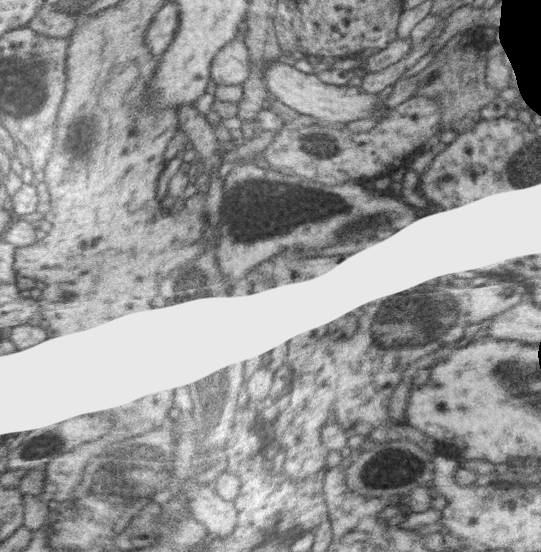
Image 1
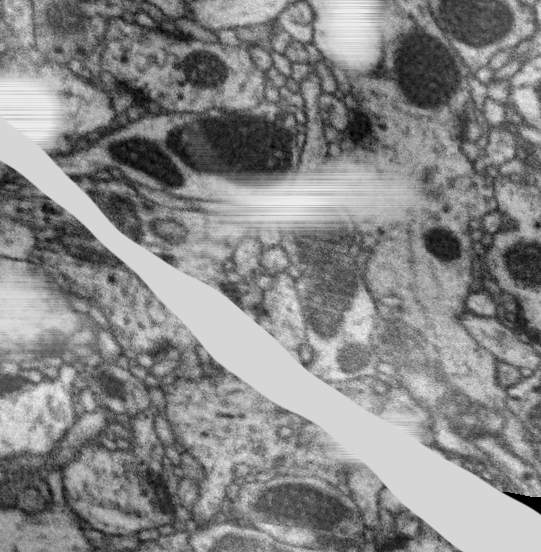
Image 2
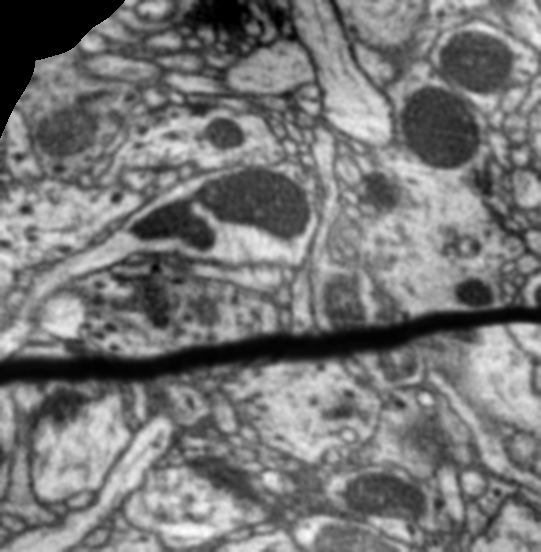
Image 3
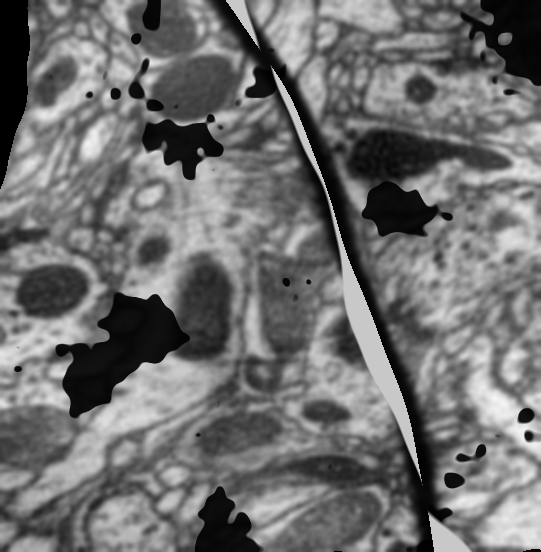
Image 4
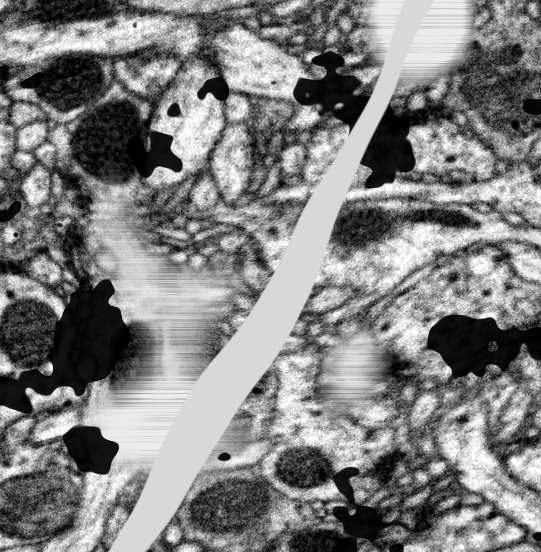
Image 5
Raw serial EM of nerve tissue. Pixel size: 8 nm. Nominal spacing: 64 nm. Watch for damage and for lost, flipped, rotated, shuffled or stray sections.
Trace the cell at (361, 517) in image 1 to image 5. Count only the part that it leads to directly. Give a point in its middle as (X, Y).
(464, 533)

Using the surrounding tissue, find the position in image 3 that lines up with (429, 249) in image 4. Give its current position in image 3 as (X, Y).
(222, 324)

